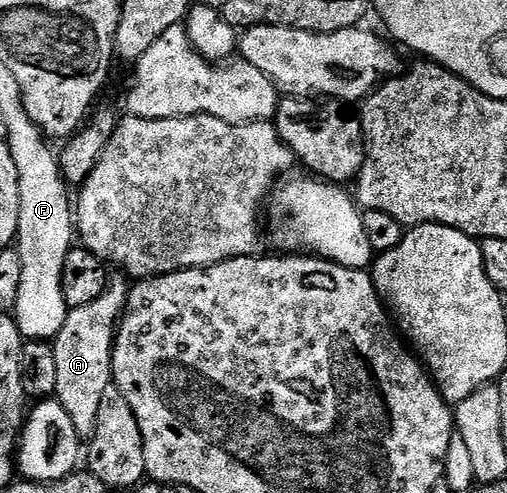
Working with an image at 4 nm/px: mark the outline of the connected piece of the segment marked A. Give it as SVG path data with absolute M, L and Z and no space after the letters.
M117 274L114 280L112 277L95 302L69 309L63 330L59 330L51 342L57 367L55 399L63 406L63 410L67 410L71 426L75 426L78 436L82 438L92 437L95 422L99 418L99 401L103 398L103 390L107 390L107 386L113 383L113 340L117 337L117 325L125 310L129 289L130 285L124 275Z

